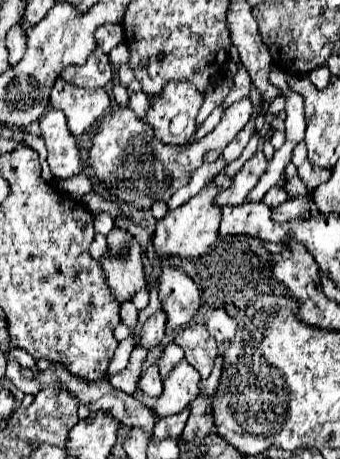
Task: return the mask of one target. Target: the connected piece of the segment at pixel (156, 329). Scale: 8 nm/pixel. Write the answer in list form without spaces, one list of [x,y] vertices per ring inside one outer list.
[[[157,311],[157,313],[151,315],[151,317],[147,319],[147,323],[143,325],[139,345],[151,349],[151,347],[155,347],[155,345],[161,343],[163,335],[165,335],[165,311]]]

